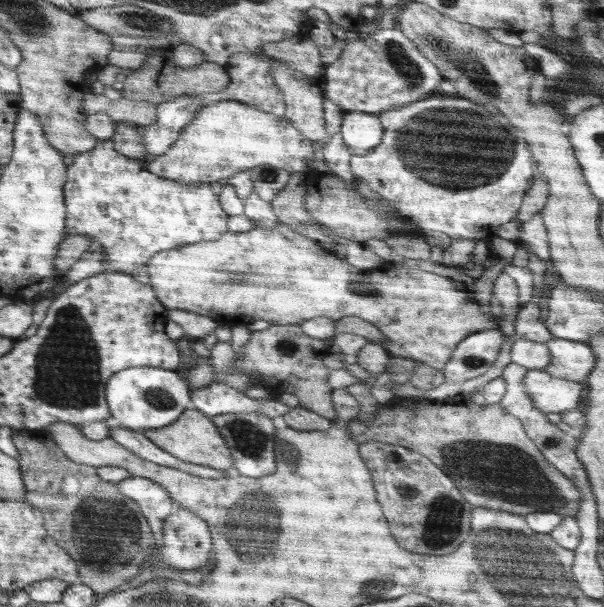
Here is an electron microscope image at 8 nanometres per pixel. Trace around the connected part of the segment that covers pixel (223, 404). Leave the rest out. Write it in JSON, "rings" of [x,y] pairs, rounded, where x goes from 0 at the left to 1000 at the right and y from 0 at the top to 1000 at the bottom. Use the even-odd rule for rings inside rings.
{"rings":[[[351,631],[348,636],[316,646],[320,674],[344,687],[368,682],[401,682],[421,679],[445,685],[449,690],[470,685],[480,672],[460,661],[459,652],[449,659],[421,657],[377,631]]]}

